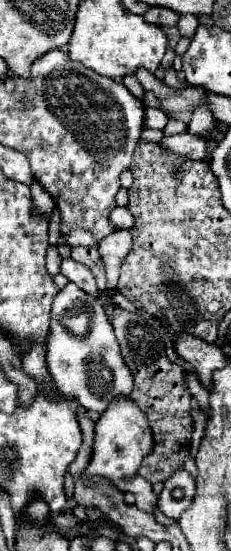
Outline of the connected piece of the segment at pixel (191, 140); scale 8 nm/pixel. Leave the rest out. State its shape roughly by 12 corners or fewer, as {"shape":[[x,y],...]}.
{"shape":[[187,132],[163,138],[163,152],[207,158],[207,142]]}

